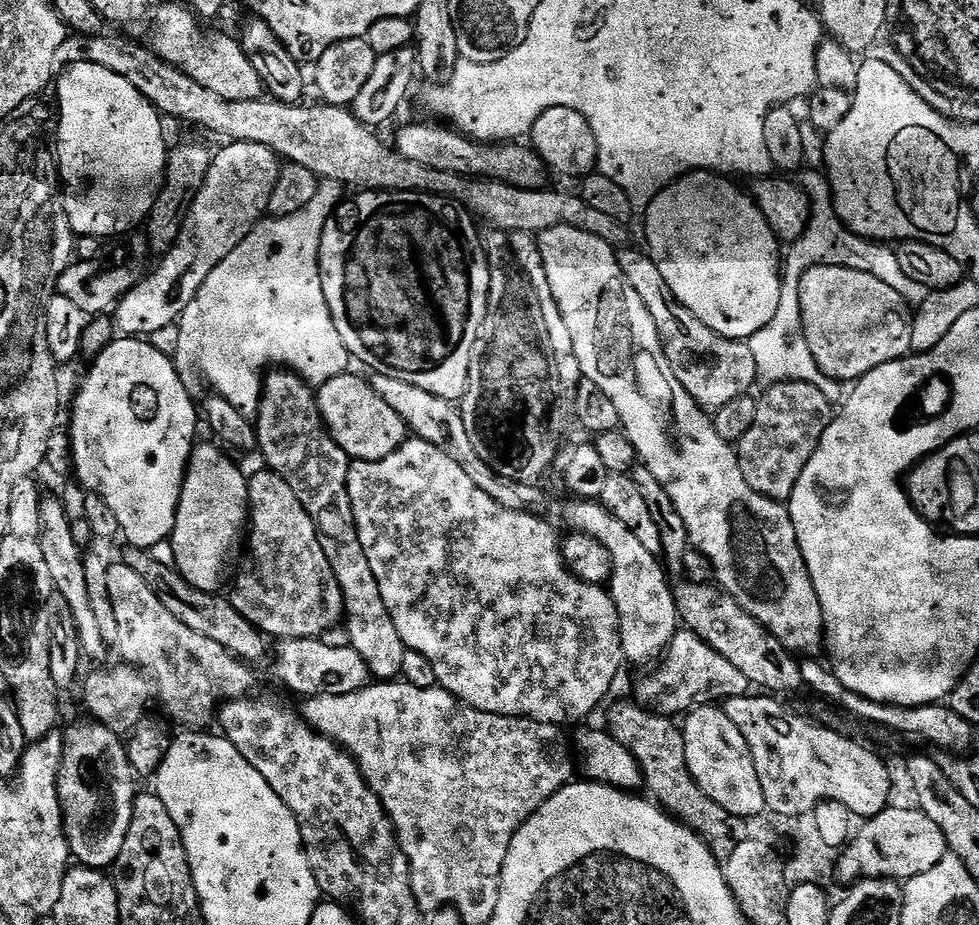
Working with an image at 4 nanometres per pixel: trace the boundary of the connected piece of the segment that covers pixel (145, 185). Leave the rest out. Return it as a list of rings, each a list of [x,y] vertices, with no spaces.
[[[87,58],[70,65],[61,76],[59,73],[55,88],[60,125],[56,131],[54,151],[60,165],[64,209],[73,233],[77,237],[119,237],[131,229],[128,228],[131,224],[139,220],[141,223],[156,201],[166,175],[170,151],[169,145],[164,145],[165,121],[155,106],[135,86],[126,82],[126,78]]]

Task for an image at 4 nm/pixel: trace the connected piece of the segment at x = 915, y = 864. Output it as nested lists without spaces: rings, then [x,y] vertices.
[[[889,806],[882,814],[865,819],[864,824],[859,825],[858,831],[851,837],[850,843],[843,849],[838,860],[838,870],[840,876],[847,882],[856,882],[861,878],[870,880],[894,880],[897,882],[907,882],[913,880],[918,874],[926,874],[926,870],[936,866],[946,855],[949,855],[948,843],[938,830],[938,826],[931,818],[926,818],[926,814],[920,811],[919,807],[895,808]]]

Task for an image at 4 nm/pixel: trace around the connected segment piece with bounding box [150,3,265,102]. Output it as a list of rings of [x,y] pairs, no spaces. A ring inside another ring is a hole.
[[[167,4],[159,9],[155,17],[156,29],[150,41],[153,52],[157,52],[166,63],[194,78],[198,86],[214,90],[218,98],[226,98],[230,102],[250,102],[265,95],[262,78],[258,78],[258,70],[251,65],[250,58],[243,52],[241,41],[235,35],[219,36],[216,32],[204,32],[205,25],[191,7],[179,8],[176,4]]]

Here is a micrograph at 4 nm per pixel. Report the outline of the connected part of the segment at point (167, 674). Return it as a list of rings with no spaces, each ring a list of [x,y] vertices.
[[[123,562],[109,563],[106,590],[110,590],[114,618],[118,621],[118,638],[114,648],[115,651],[120,651],[119,659],[133,668],[140,669],[150,677],[158,700],[160,696],[161,706],[169,712],[167,715],[173,721],[176,719],[178,723],[184,724],[180,726],[188,730],[207,729],[209,727],[207,724],[211,720],[213,723],[221,705],[229,700],[243,700],[251,693],[248,691],[256,684],[256,676],[251,672],[253,669],[213,639],[203,637],[202,634],[190,630],[188,626],[184,626],[182,622],[174,618],[174,615],[170,614],[169,610],[166,610],[162,602],[151,592],[150,586],[130,566]]]

